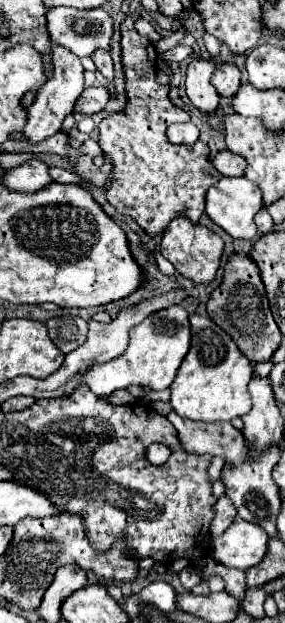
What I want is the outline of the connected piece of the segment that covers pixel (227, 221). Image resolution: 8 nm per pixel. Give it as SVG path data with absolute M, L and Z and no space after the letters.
M244 176L240 178L222 178L218 184L214 184L206 192L206 208L204 212L208 218L218 224L224 232L228 232L232 238L254 238L256 236L256 224L254 224L254 214L262 208L262 192L260 188L246 180Z

